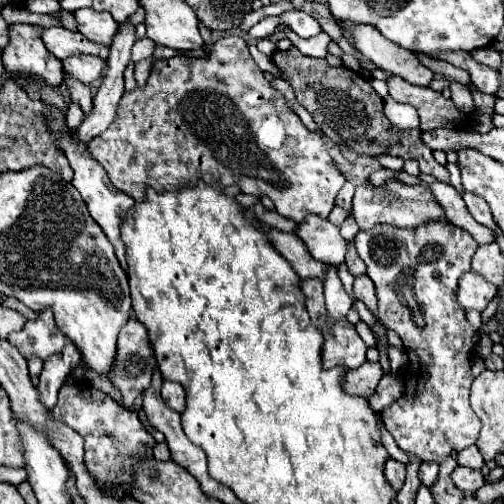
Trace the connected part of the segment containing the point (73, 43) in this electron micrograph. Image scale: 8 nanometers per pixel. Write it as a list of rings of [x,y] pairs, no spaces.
[[[64,26],[44,28],[42,40],[44,40],[46,48],[60,60],[66,60],[66,58],[78,56],[78,54],[94,54],[94,56],[100,56],[106,60],[108,52],[110,52],[108,46],[94,44],[94,42],[86,40],[80,32],[66,30]]]

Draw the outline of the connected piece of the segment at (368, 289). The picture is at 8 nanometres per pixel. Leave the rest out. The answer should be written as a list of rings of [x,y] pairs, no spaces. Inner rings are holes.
[[[368,276],[354,278],[354,298],[362,300],[368,306],[368,310],[374,314],[376,322],[380,326],[384,326],[382,320],[378,320],[378,296],[376,296],[376,288],[374,288],[374,282]]]

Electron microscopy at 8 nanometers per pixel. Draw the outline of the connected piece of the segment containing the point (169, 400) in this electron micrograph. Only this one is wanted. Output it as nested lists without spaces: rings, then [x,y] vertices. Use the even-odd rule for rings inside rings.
[[[164,380],[164,384],[162,384],[162,398],[176,412],[182,412],[184,406],[186,406],[186,392],[184,392],[182,384],[178,384],[178,382]]]

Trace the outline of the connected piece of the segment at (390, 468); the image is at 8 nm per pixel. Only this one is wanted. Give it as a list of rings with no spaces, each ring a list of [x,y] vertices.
[[[390,458],[390,460],[386,462],[386,470],[384,470],[384,474],[386,474],[386,480],[392,484],[392,488],[394,488],[394,490],[400,490],[402,484],[404,484],[406,466],[404,466],[402,462]]]

